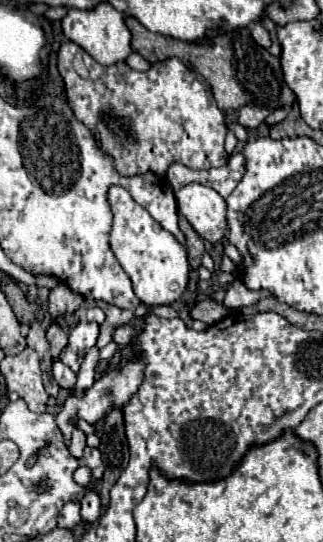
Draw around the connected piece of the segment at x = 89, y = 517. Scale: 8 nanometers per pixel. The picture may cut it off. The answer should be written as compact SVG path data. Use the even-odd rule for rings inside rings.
M94 491L86 493L86 497L80 501L80 515L86 523L94 523L100 517L100 509L100 497Z

